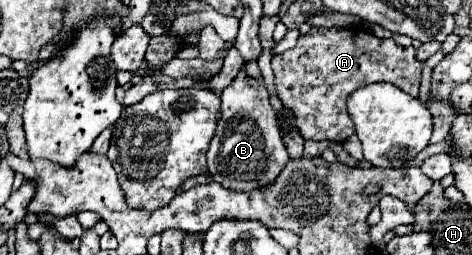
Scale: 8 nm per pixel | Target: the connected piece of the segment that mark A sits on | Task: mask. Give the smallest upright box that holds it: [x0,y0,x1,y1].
[273,28,423,142]

